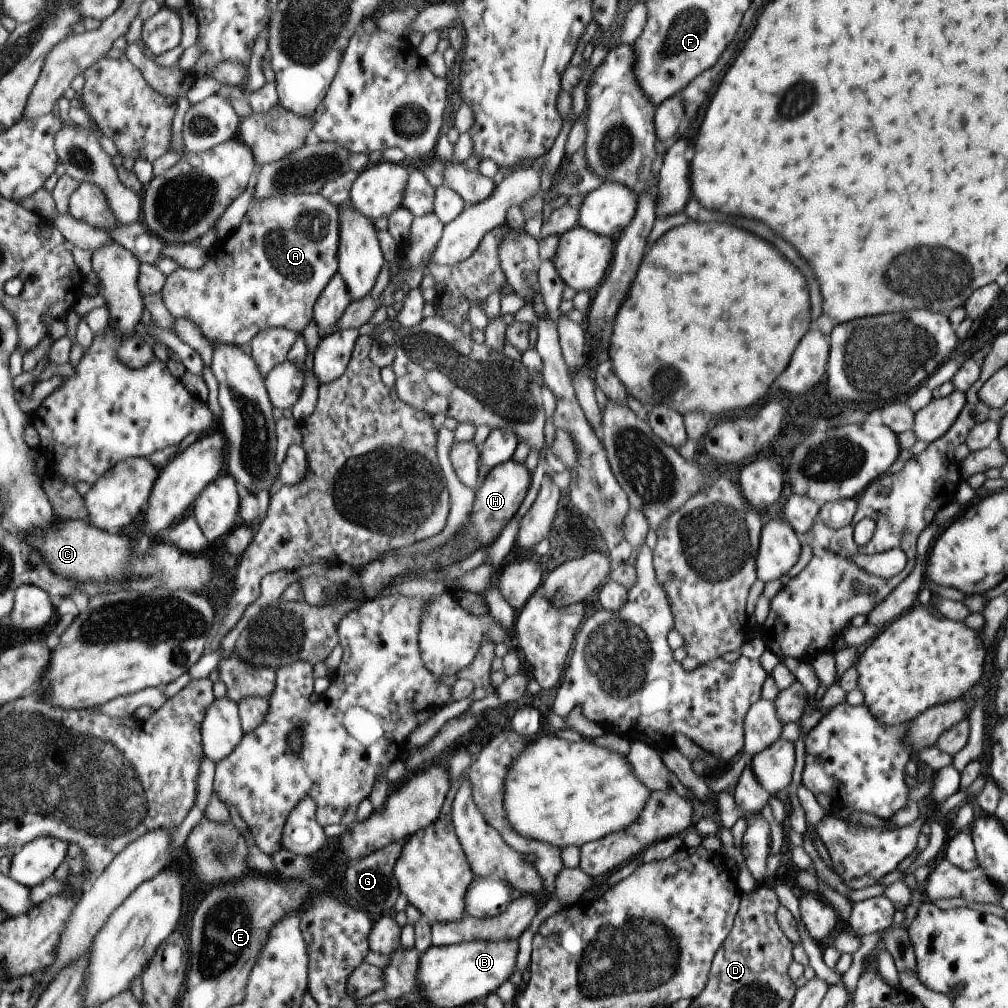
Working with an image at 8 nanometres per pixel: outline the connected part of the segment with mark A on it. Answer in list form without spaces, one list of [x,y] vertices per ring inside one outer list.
[[[278,193],[255,200],[241,218],[239,226],[207,250],[207,260],[201,268],[178,267],[166,277],[160,291],[163,306],[171,317],[193,322],[207,338],[209,346],[233,344],[241,348],[265,328],[281,328],[301,333],[312,320],[315,300],[337,273],[339,218],[336,206],[318,193]]]

